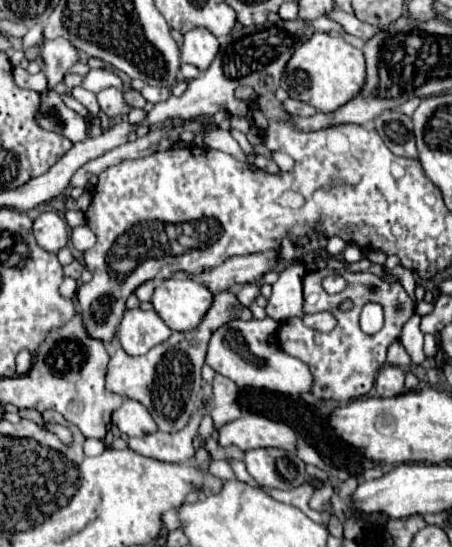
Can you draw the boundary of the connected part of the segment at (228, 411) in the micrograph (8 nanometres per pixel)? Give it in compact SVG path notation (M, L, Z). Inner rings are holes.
M215 373L215 379L213 379L211 387L214 393L214 405L211 410L211 417L213 423L215 423L215 429L219 429L225 423L231 423L231 421L235 421L235 419L241 417L241 409L235 403L237 385L231 379Z

